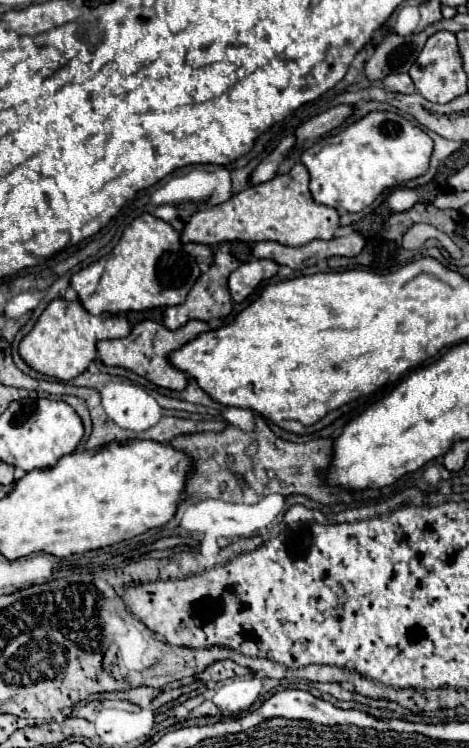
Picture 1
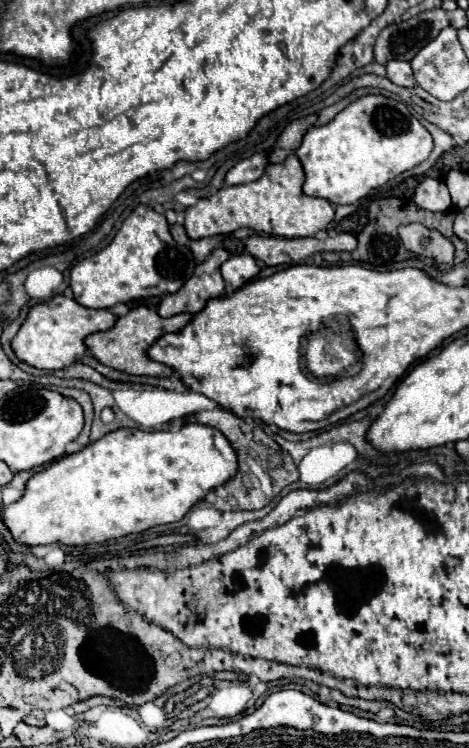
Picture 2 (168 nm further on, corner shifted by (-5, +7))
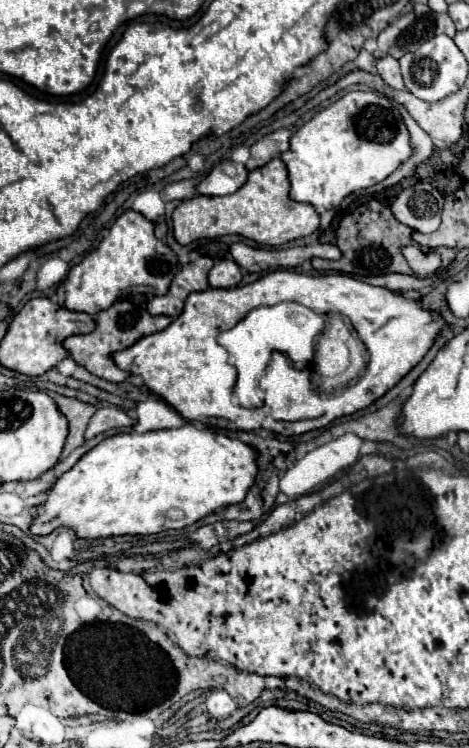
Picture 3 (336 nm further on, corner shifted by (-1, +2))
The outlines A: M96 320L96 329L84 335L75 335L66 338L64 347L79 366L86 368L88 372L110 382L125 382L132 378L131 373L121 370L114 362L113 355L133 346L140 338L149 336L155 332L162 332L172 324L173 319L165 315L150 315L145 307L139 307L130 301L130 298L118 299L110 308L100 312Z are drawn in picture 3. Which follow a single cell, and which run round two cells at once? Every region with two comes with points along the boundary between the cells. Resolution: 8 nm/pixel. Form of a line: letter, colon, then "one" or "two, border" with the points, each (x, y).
A: one

